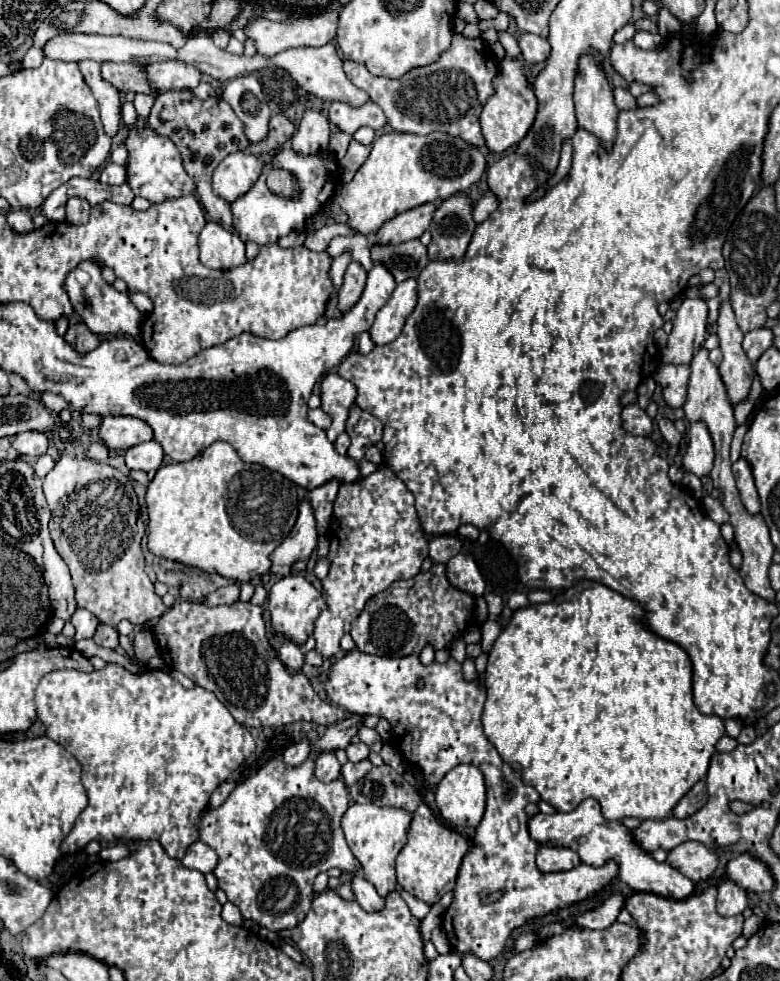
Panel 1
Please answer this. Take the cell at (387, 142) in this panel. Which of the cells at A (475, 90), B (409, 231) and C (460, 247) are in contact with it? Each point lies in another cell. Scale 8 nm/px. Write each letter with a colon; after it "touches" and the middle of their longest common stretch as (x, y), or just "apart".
A: touches (443, 132)
B: touches (403, 212)
C: touches (449, 197)

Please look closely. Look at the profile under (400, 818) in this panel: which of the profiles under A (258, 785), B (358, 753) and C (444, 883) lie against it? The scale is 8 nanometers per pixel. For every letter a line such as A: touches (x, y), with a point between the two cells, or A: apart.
A: touches (353, 854)
B: apart
C: touches (402, 848)

